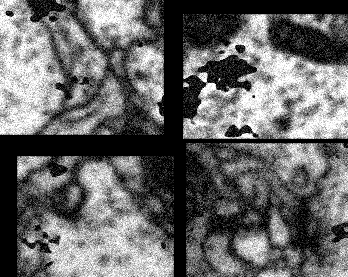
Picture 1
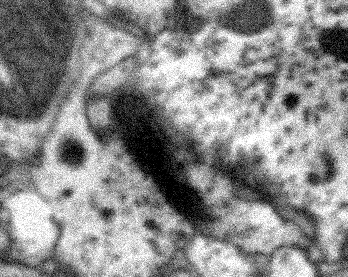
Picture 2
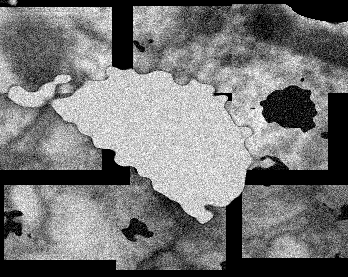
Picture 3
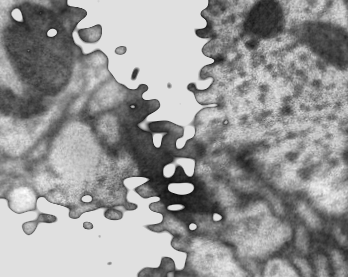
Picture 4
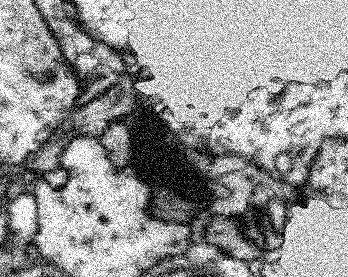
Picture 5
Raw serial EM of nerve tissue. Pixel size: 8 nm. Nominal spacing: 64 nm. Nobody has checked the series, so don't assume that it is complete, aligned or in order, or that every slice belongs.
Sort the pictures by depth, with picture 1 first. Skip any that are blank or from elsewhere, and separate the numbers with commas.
1, 5, 3, 4, 2

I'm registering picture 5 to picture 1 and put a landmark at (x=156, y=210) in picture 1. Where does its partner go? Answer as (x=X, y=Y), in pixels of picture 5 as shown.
(x=133, y=196)

